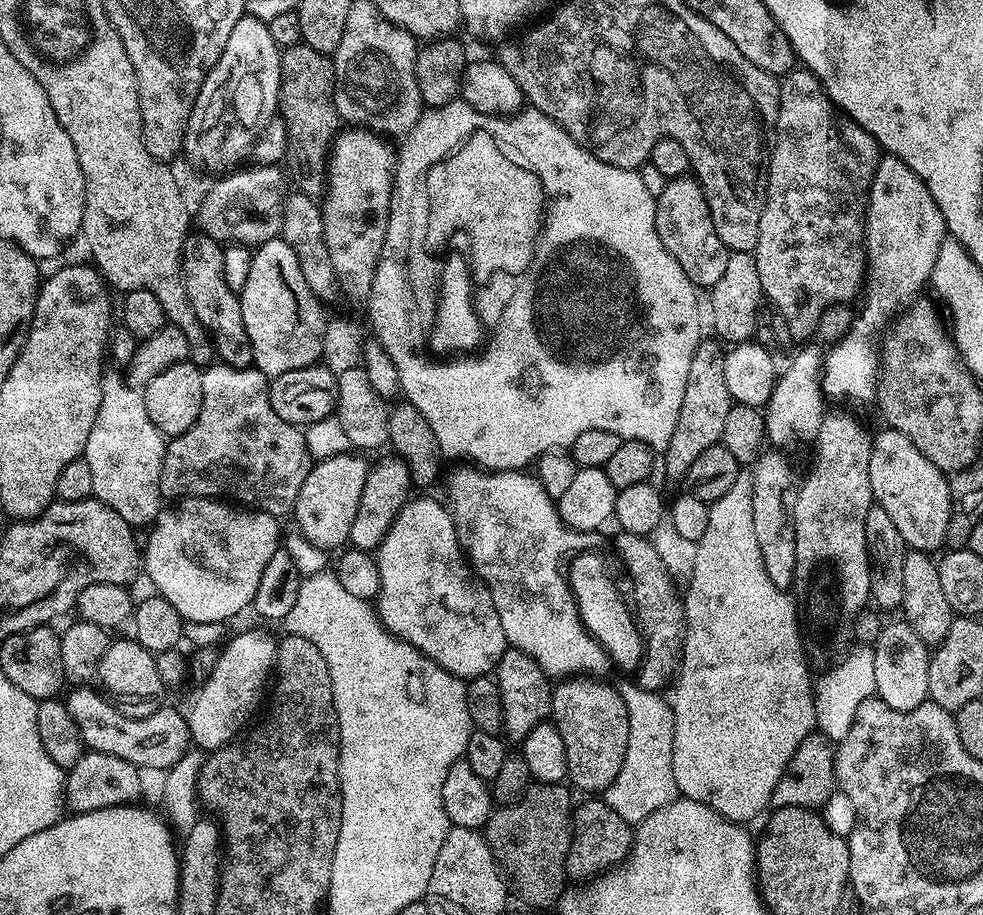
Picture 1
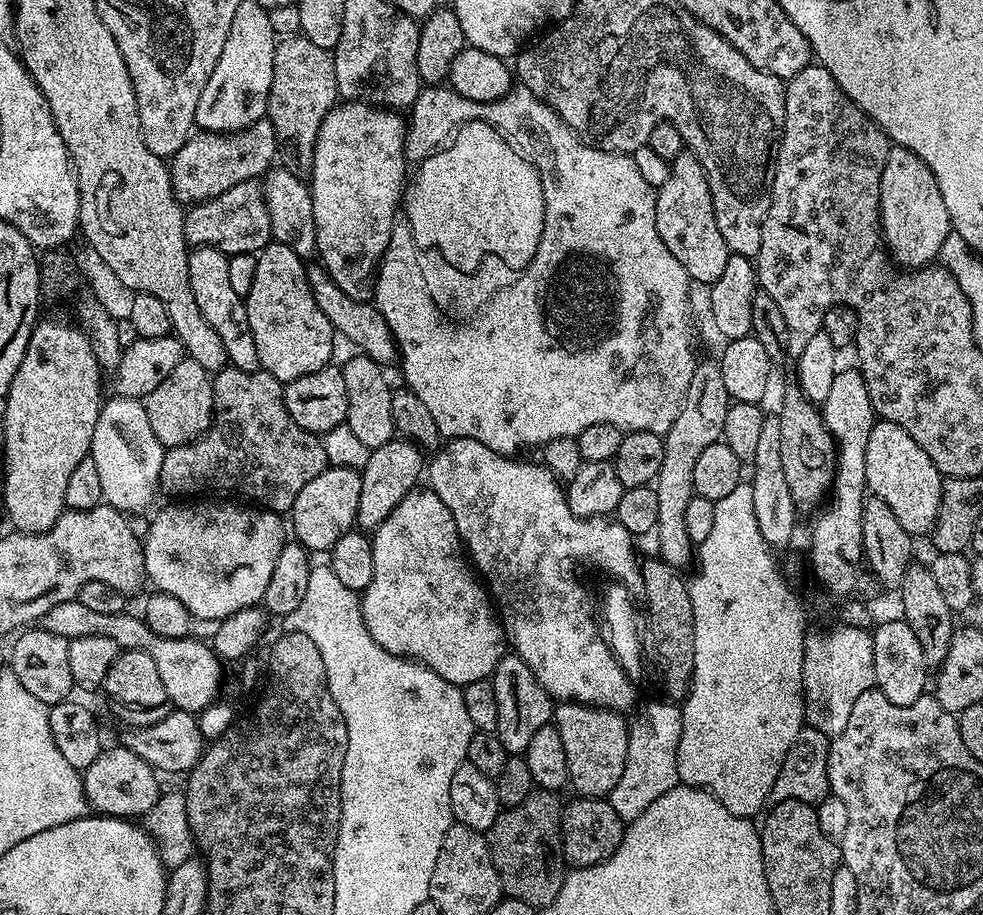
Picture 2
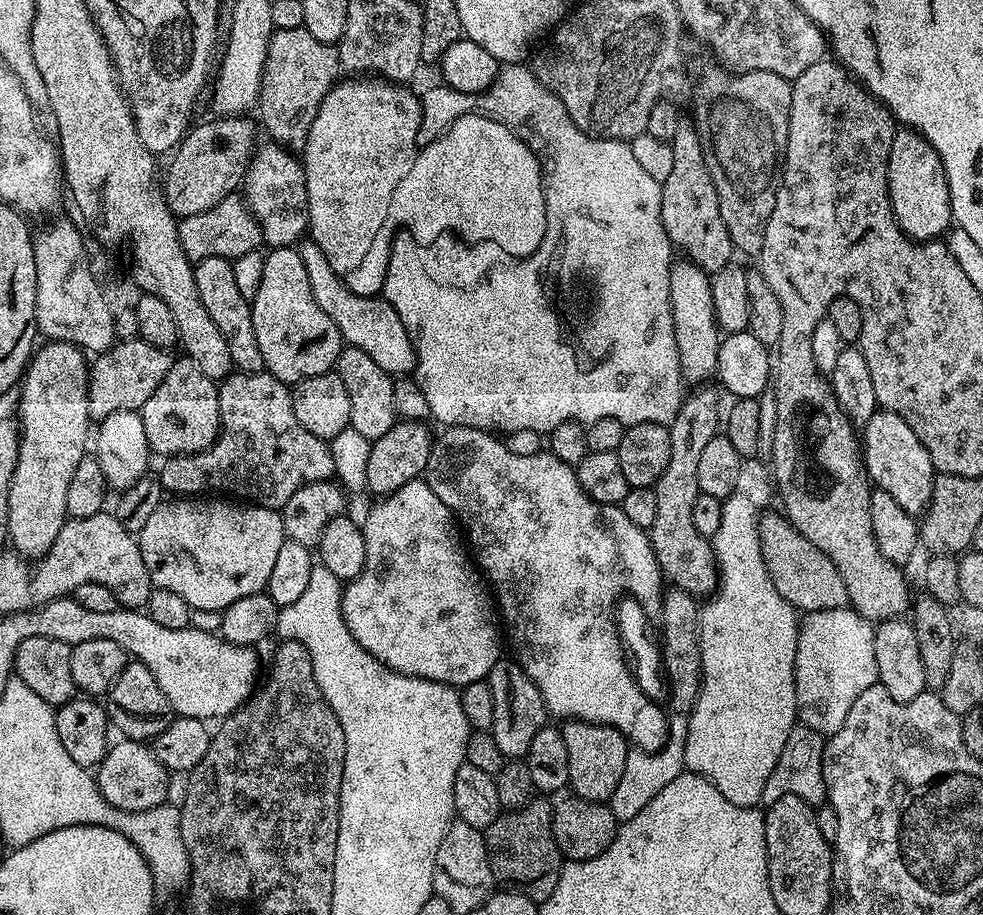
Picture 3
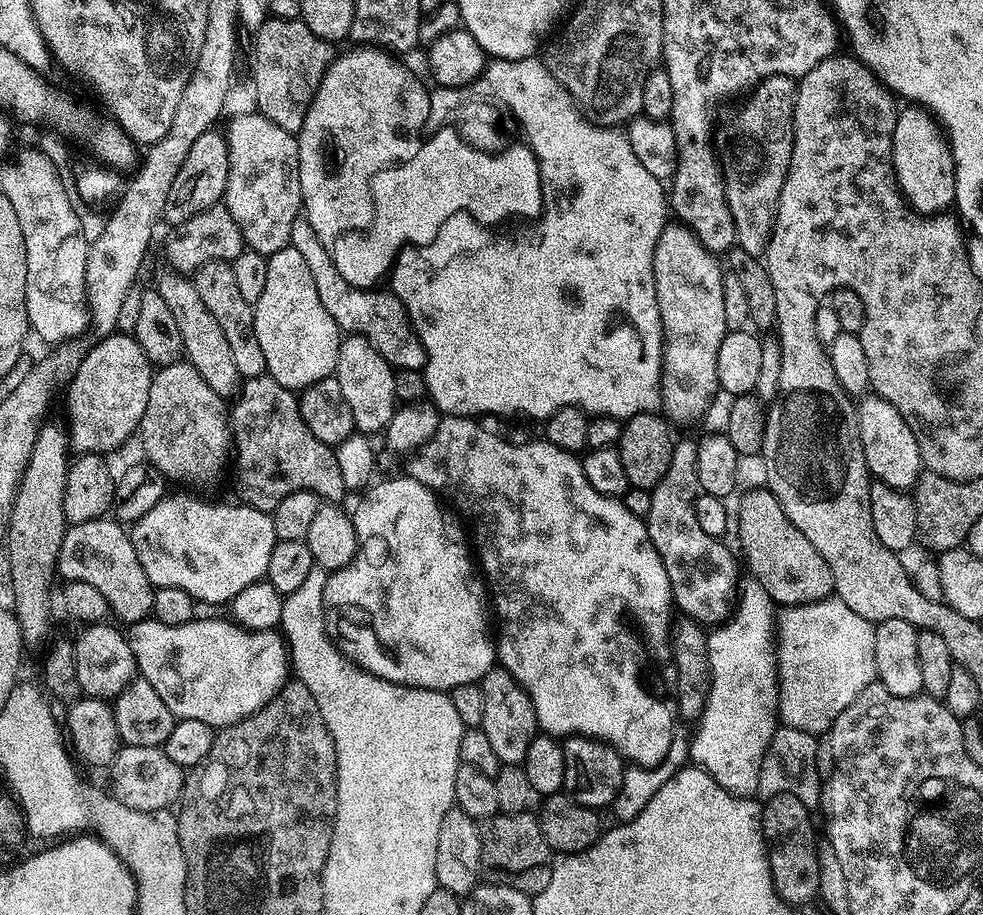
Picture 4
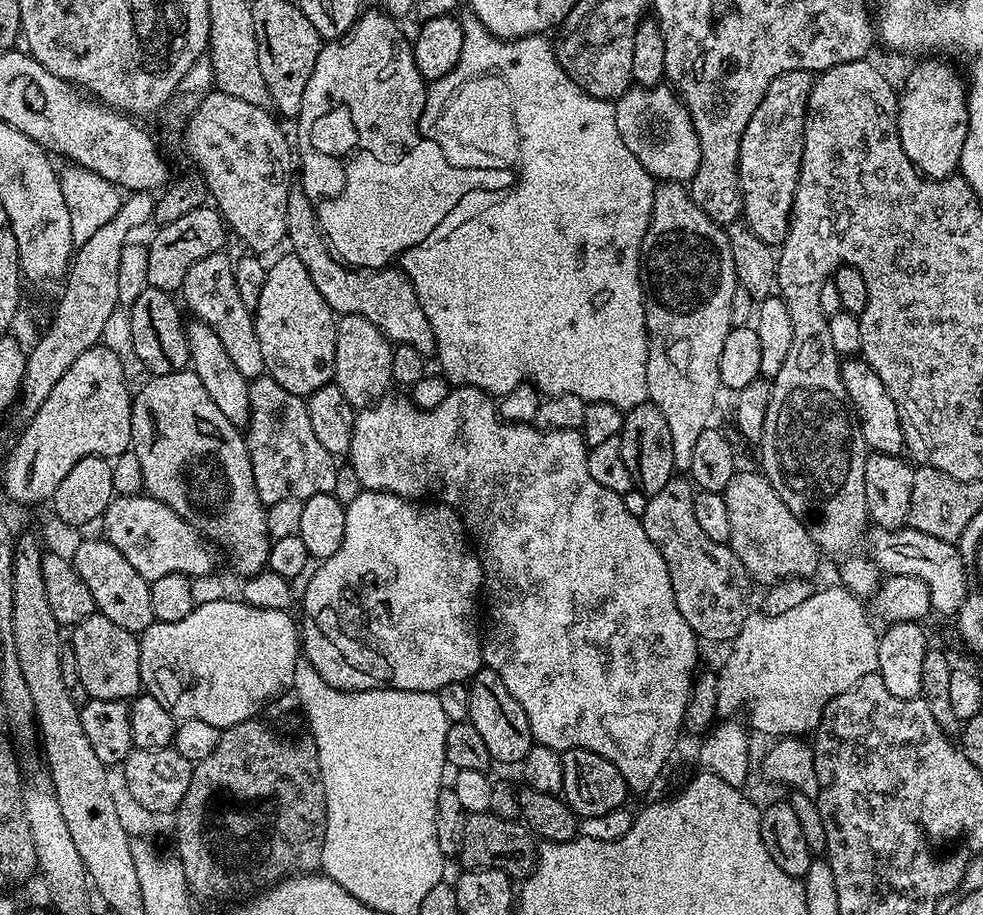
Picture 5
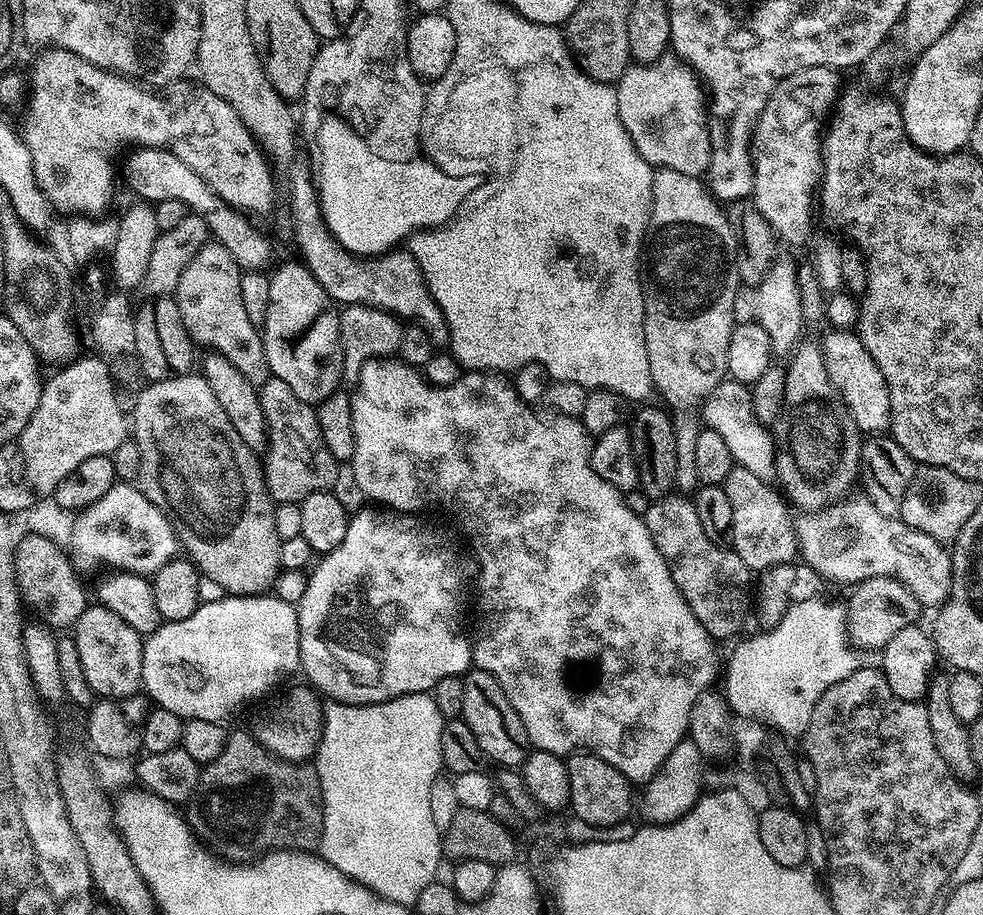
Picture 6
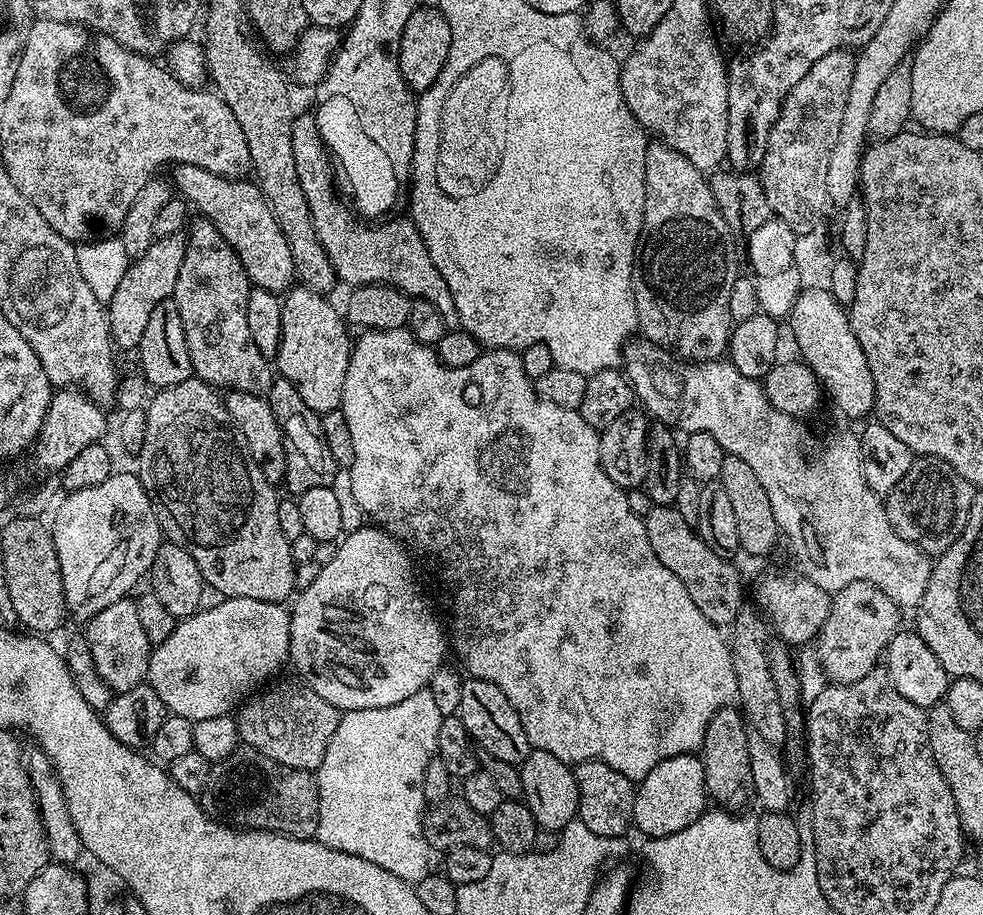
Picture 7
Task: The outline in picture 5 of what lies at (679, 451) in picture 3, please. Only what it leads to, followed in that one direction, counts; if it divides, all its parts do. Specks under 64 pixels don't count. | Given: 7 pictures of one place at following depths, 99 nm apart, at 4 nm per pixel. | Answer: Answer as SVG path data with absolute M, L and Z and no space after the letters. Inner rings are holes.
M680 474L673 475L672 480L666 482L662 490L658 490L658 494L649 496L642 523L646 534L650 534L650 542L658 546L658 554L662 554L662 562L666 562L666 570L670 574L670 586L674 590L674 602L682 618L686 618L692 633L701 641L735 640L750 614L748 591L754 588L754 581L731 546L714 542L703 532L702 526L698 526L698 522L694 519L694 485L691 479Z

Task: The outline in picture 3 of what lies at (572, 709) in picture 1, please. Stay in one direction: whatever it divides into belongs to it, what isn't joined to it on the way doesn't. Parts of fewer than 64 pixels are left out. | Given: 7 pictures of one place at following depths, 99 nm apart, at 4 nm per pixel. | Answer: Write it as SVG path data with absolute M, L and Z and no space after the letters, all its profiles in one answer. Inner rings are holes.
M569 720L563 725L566 755L570 762L568 788L584 800L608 802L621 781L630 751L628 739L616 728L591 724L585 720Z

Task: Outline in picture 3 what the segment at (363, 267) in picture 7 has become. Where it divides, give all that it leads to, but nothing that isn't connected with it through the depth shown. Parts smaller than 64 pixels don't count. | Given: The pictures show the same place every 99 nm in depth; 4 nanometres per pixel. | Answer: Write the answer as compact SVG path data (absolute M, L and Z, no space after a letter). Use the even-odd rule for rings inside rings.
M311 238L301 239L298 251L302 258L302 266L306 266L306 278L310 282L310 290L314 294L314 302L330 317L330 322L338 326L340 339L345 345L362 350L382 366L382 370L393 378L404 378L415 373L416 355L410 342L410 334L406 334L406 326L402 326L402 318L398 318L395 310L387 300L375 296L354 294L334 274L330 262L326 262L326 254Z

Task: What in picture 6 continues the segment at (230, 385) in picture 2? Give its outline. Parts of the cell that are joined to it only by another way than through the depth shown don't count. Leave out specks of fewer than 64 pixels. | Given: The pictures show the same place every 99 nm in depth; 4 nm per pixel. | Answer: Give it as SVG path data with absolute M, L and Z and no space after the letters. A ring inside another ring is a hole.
M269 375L266 383L259 385L260 401L262 402L262 414L268 427L268 446L262 456L264 481L276 504L299 504L310 494L315 492L327 492L335 486L335 476L338 462L330 450L326 450L326 442L322 442L322 430L318 430L318 418L316 409L311 404L302 402L282 378Z

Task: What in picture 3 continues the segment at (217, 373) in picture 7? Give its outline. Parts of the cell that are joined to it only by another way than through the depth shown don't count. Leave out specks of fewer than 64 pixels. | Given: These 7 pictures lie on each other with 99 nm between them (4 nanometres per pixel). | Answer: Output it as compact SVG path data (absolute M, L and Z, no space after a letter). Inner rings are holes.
M217 256L202 258L195 261L192 273L198 286L198 298L202 298L202 306L206 306L210 319L214 326L218 326L222 338L226 338L226 346L230 346L233 369L241 372L265 371L262 350L258 350L258 338L254 335L252 305L238 291L232 261Z

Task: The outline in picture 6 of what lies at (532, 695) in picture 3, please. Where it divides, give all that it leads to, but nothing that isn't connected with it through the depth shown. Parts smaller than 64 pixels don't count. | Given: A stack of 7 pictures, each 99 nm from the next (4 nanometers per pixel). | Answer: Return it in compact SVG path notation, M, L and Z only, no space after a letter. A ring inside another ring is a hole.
M473 667L464 673L462 679L462 718L466 726L474 730L478 746L482 746L485 757L491 763L493 760L496 766L519 769L530 751L526 726L522 726L518 710L510 706L510 698L506 698L498 678L494 678L494 674L486 674L481 668Z

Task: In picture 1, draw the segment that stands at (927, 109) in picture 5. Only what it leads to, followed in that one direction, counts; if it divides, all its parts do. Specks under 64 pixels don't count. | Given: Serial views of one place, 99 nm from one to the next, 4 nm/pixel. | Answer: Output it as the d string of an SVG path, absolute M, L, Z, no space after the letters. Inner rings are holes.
M881 155L880 165L872 179L872 189L868 192L864 210L864 255L866 257L866 292L868 297L860 304L852 317L850 330L831 345L822 356L822 375L820 387L823 395L832 400L869 400L875 401L876 382L880 378L880 361L882 348L876 344L876 335L883 333L903 313L916 303L920 292L932 279L934 262L938 258L938 250L946 239L946 229L942 210L934 202L924 180L906 166L896 156Z

